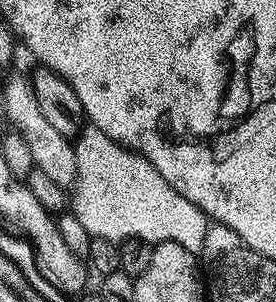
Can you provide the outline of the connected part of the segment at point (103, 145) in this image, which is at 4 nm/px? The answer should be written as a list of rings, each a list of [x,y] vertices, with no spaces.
[[[90,124],[84,125],[81,133],[78,135],[77,141],[74,143],[74,148],[75,159],[77,160],[77,174],[73,187],[73,193],[75,193],[75,195],[70,195],[69,206],[75,218],[79,220],[82,227],[85,228],[85,232],[89,232],[92,238],[108,238],[109,241],[116,244],[122,243],[122,238],[140,238],[141,241],[149,242],[149,244],[156,244],[163,241],[176,241],[177,244],[181,244],[181,247],[187,249],[191,254],[198,255],[209,225],[207,215],[199,211],[193,204],[189,204],[189,200],[185,200],[185,196],[181,196],[176,190],[169,188],[169,184],[165,184],[165,176],[161,176],[161,172],[157,172],[157,168],[153,168],[153,164],[149,164],[149,160],[145,160],[140,154],[134,154],[131,150],[119,146],[112,138],[105,136],[105,132],[101,132]]]

